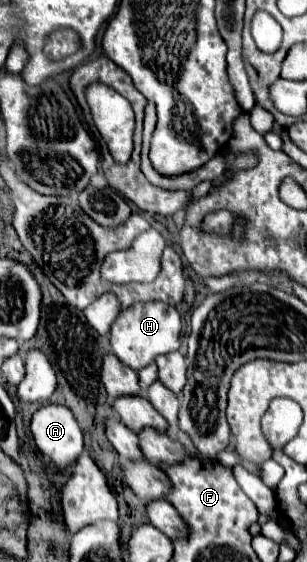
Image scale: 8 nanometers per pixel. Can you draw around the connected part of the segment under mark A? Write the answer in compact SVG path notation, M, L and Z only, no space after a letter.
M44 404L34 412L30 432L38 452L54 464L58 474L68 472L84 450L84 434L66 406Z

